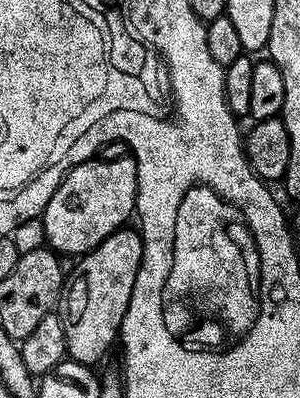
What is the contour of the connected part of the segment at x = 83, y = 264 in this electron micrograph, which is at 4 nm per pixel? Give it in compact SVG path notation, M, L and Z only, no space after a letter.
M120 227L98 247L80 256L76 260L77 268L68 276L59 314L65 326L68 358L77 363L97 365L118 342L127 301L131 301L131 289L135 289L135 273L139 273L139 261L143 257L141 232L131 228Z

